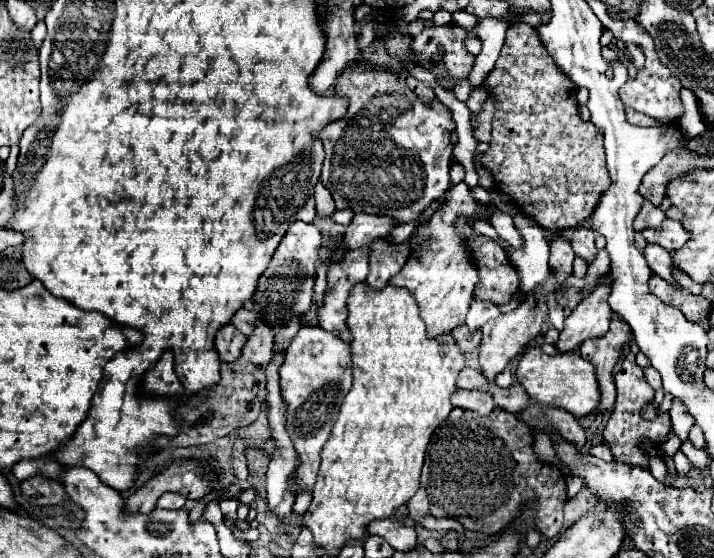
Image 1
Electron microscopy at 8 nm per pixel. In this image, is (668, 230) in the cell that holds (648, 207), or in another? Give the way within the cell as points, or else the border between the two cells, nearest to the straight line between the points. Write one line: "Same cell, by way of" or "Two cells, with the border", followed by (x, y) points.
Two cells, with the border (642, 232), (647, 228), (658, 227), (663, 222), (663, 219), (666, 218)

